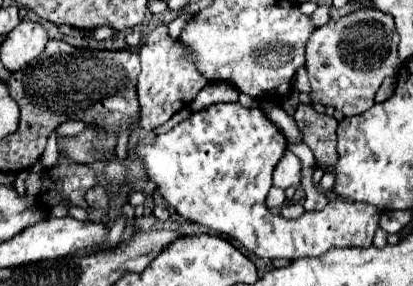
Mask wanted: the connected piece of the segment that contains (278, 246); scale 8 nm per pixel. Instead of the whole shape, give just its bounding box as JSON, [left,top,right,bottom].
[136,105,378,259]

